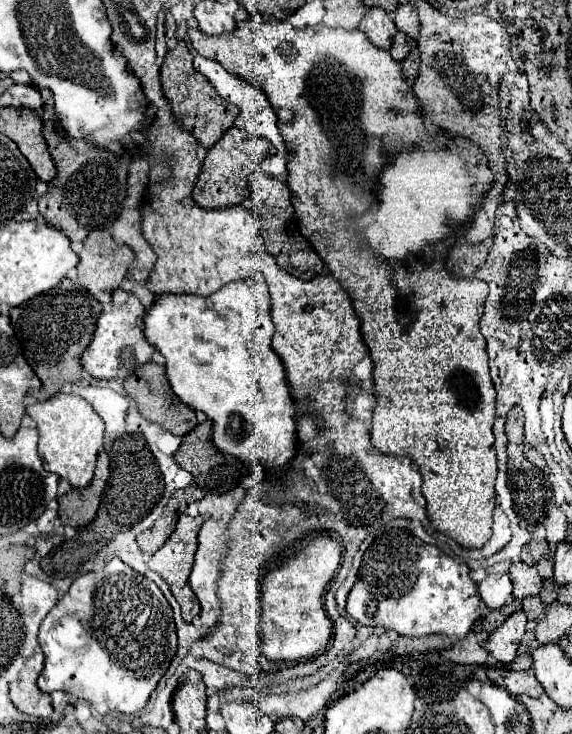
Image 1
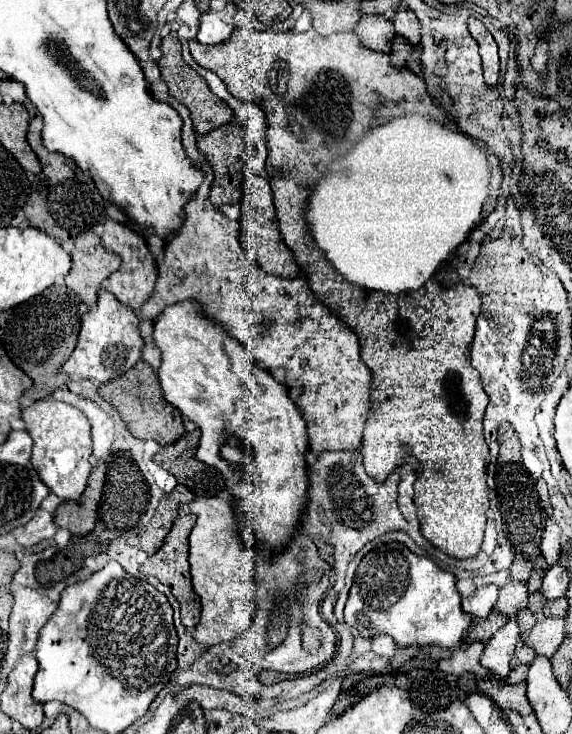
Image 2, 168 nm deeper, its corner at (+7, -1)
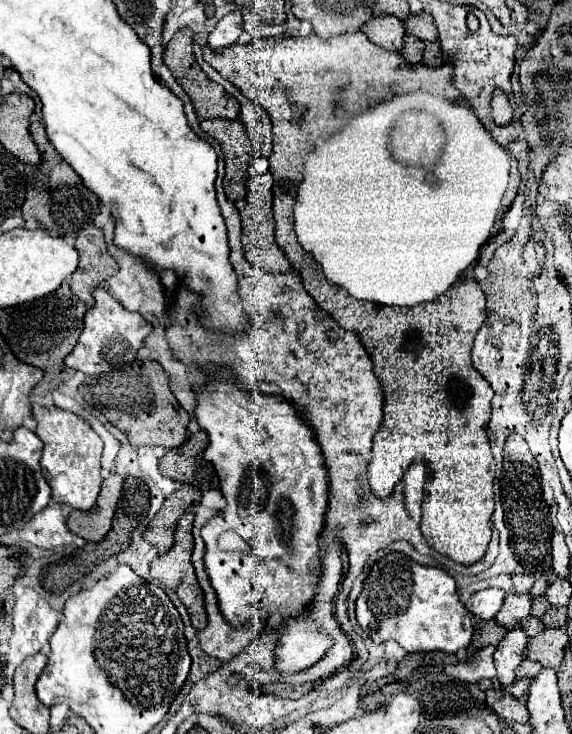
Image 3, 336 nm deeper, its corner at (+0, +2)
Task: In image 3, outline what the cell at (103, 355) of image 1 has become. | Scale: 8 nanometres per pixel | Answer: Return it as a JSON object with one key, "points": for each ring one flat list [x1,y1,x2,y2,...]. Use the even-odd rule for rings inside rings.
{"points":[[95,288,93,290,95,304,85,312,85,328,79,336,79,342,75,350,65,358,65,366,73,370,81,370,85,374,101,374,113,368,121,368,123,364,129,364,135,360,137,350,141,348,145,336,151,332,151,324,139,316,137,312,129,312,121,308,113,296,105,288],[113,356,113,360,111,360],[117,356,117,358,115,358]]}

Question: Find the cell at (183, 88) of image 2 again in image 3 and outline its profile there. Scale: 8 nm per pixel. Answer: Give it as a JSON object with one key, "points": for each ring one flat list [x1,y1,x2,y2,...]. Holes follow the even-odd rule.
{"points":[[183,28,179,30,171,42,167,44,165,48,165,54,163,54,163,60,165,64,169,66,169,70,173,72,173,76,177,78,177,82,183,86,183,90,187,92,187,96,191,98,193,106,195,106,195,112,199,118,227,118,227,120,237,120,239,118,239,104,233,96,229,96,225,92,223,86,211,82,207,78,207,74,201,70,201,66,195,62,195,56,193,56,193,50,191,50,191,44,193,44,193,32,189,28]]}

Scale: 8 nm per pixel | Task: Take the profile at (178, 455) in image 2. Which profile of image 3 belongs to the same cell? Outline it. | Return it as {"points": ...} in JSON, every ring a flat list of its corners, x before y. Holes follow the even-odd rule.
{"points":[[203,430,197,434,189,434,179,448,167,450,167,454,159,460,159,472,165,478,191,484,199,490,219,488,215,468,203,458,205,446,207,434]]}

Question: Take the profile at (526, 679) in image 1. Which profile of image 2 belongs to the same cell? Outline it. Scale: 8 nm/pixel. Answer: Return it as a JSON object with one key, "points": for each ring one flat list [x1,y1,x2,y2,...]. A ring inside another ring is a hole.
{"points":[[480,679,478,691,488,695,504,711,518,711,524,717,532,713,532,705,526,697,526,681,508,685,502,679]]}

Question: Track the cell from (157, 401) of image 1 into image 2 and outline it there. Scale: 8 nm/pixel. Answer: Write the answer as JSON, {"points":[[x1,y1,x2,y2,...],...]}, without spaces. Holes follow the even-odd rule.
{"points":[[138,361,136,367,126,371,126,375,122,375,120,379,112,379,108,383,102,383,100,395,120,411,122,419,126,421,126,427,138,439,154,439,160,445,170,445,184,433,184,421,182,421,180,411,174,409,164,399,158,377,146,361],[162,415,178,415,178,417,162,417]]}

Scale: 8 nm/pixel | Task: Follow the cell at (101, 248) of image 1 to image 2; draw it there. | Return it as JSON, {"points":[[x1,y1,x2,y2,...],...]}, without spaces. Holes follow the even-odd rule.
{"points":[[94,231,82,233,70,255,72,269,66,275,66,287,92,305,98,299,96,293,102,283,120,267,120,257,106,251]]}

